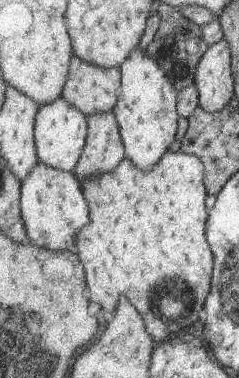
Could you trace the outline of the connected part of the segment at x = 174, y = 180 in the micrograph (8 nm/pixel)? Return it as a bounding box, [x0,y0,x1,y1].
[76,151,215,343]

